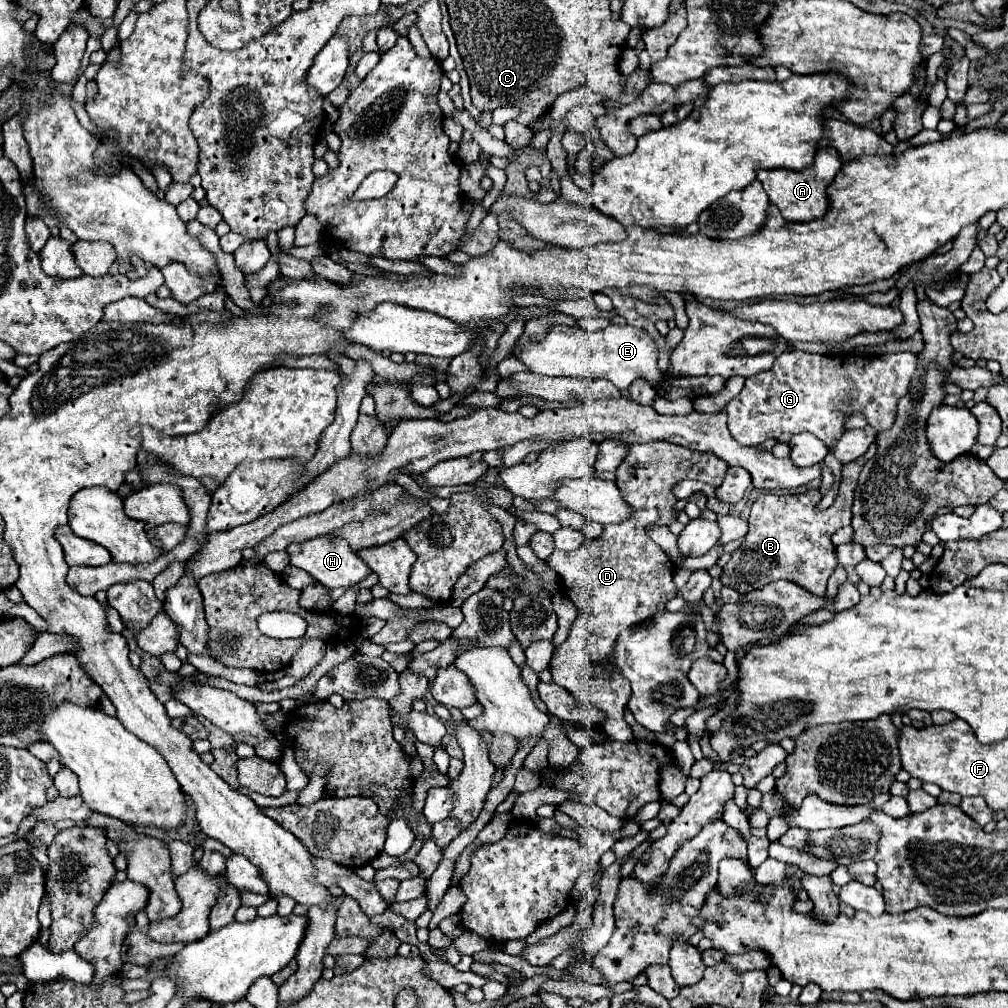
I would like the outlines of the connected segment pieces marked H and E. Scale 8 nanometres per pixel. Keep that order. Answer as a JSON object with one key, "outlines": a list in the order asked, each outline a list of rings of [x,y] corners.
{"outlines":[[[[319,536],[319,538],[311,538],[307,542],[293,542],[287,548],[289,556],[291,556],[291,566],[297,566],[301,570],[305,570],[307,574],[311,574],[319,584],[327,586],[327,588],[339,588],[339,586],[353,586],[359,584],[367,574],[369,568],[365,566],[365,562],[349,548],[347,540],[343,538],[335,538],[335,536]]],[[[609,324],[599,332],[585,332],[579,326],[551,326],[543,342],[519,340],[521,350],[517,358],[535,374],[545,376],[573,376],[573,378],[607,378],[619,390],[627,390],[637,378],[651,382],[651,388],[665,396],[665,372],[659,370],[657,358],[659,350],[653,338],[633,326],[613,326]]]]}

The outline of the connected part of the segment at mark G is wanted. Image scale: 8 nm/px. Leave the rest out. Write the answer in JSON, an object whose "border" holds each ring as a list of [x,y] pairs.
{"border":[[[793,350],[781,354],[773,368],[745,378],[745,386],[727,406],[729,432],[739,444],[757,446],[781,434],[811,432],[827,446],[845,434],[845,418],[853,412],[863,412],[867,424],[877,432],[889,430],[895,420],[897,400],[909,390],[915,372],[915,354],[807,354]]]}

